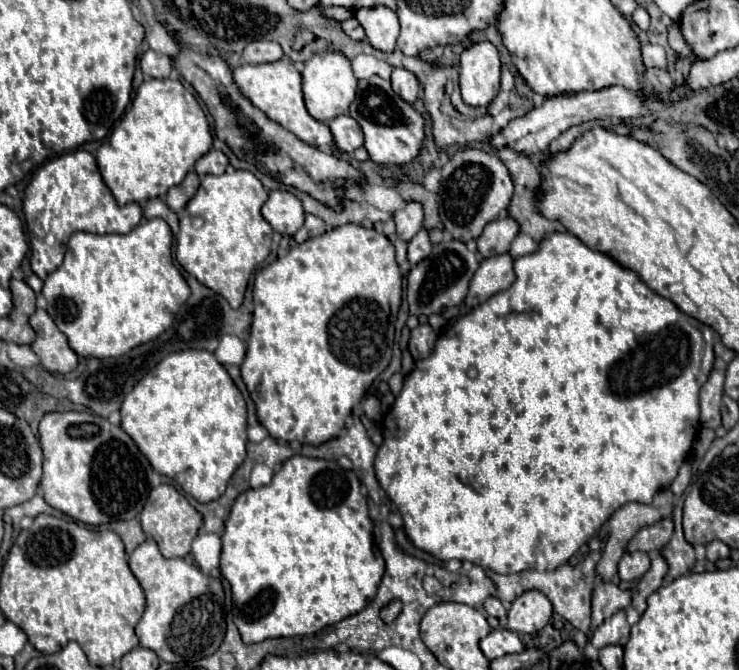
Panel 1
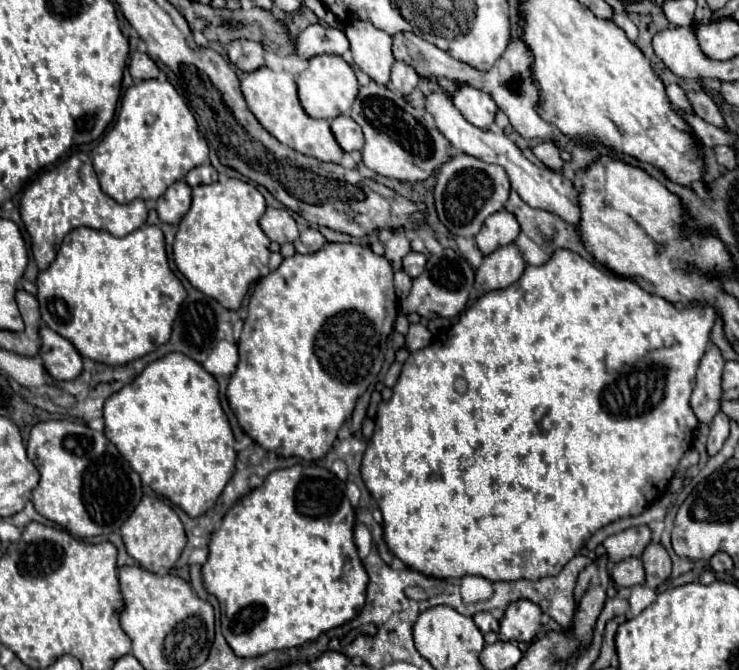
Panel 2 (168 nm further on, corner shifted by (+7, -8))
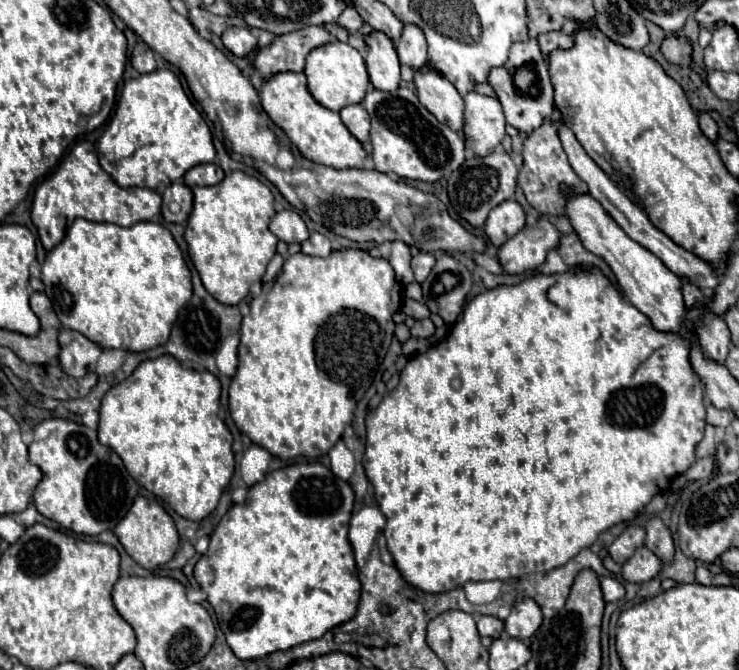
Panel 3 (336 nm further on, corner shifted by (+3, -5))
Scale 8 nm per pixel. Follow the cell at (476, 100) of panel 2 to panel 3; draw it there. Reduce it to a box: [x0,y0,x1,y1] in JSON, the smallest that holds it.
[465,92,505,156]

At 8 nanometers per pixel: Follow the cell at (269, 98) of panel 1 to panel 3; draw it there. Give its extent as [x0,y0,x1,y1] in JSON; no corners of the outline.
[259,72,365,168]

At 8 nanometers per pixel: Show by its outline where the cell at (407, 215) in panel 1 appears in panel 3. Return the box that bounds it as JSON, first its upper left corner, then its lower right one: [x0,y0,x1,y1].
[389,242,415,286]

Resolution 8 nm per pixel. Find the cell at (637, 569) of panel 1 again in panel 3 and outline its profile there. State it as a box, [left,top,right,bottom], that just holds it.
[621,546,661,582]

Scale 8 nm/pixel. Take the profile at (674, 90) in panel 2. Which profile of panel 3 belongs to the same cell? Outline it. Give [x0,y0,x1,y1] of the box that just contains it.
[697,112,717,140]

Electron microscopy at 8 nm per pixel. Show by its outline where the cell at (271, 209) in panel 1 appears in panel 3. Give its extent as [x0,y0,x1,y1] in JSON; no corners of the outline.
[269,210,309,242]

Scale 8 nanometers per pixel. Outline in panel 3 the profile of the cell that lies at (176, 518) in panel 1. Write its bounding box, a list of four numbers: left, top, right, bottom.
[113,496,179,568]

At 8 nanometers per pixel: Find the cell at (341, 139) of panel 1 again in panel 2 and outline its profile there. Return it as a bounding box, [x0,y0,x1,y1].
[331,115,363,153]

